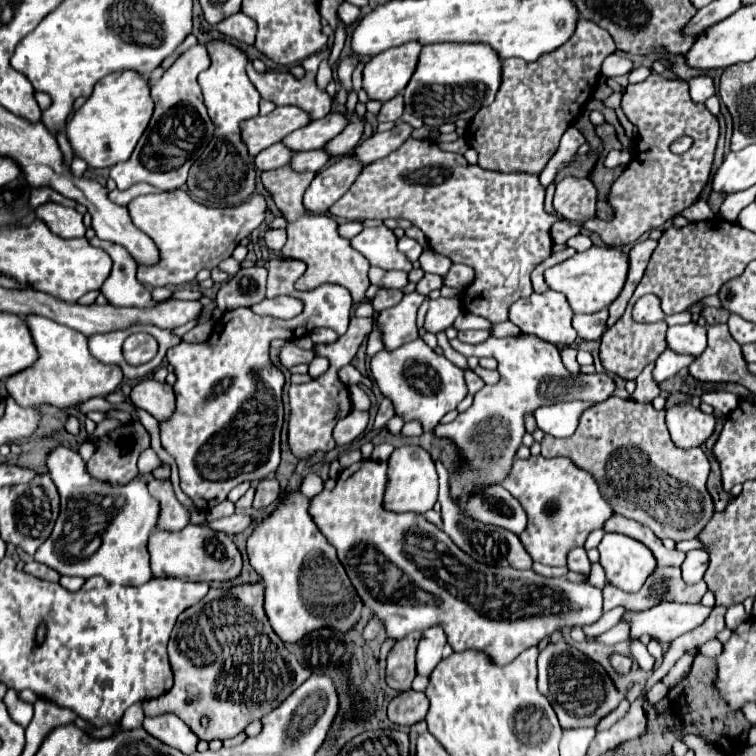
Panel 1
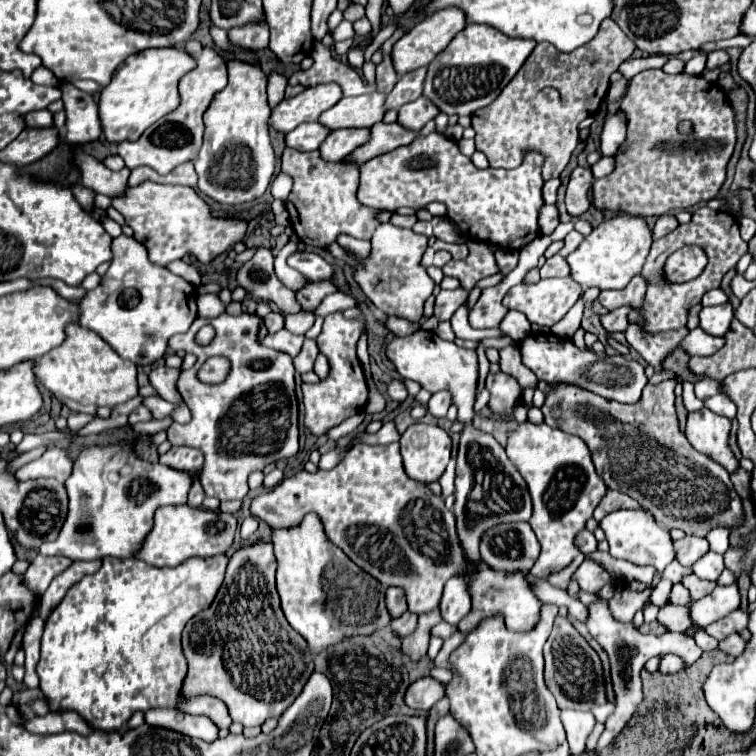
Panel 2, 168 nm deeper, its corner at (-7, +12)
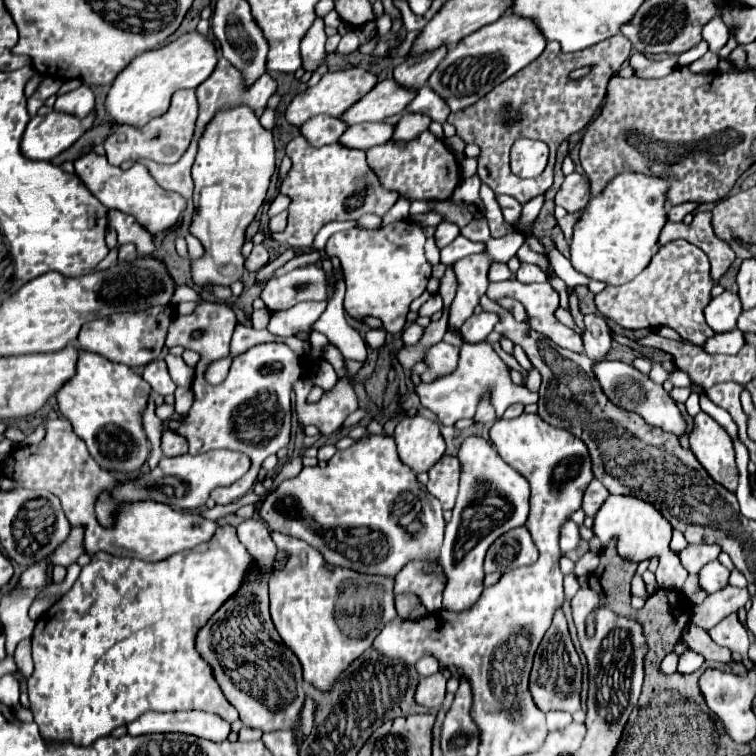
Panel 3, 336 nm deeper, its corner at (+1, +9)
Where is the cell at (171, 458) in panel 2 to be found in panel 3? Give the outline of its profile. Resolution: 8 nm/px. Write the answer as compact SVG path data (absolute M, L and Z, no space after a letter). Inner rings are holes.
M166 429L162 433L162 453L164 455L184 455L184 453L188 453L186 437L178 435L178 431Z

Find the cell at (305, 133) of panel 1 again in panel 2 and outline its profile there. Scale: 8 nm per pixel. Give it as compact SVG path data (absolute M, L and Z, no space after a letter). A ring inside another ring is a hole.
M364 94L354 98L342 98L334 108L322 112L318 122L326 124L330 130L338 128L370 128L372 124L380 122L384 116L384 94Z

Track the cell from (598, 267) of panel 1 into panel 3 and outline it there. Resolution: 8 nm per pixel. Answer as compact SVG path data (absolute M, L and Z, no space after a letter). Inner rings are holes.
M636 171L618 173L600 195L592 197L578 221L570 241L572 267L606 285L622 285L638 277L658 251L658 237L668 221L668 179Z

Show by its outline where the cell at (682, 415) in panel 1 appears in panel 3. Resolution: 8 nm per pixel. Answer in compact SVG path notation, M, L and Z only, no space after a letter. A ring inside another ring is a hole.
M704 411L694 417L694 425L690 431L690 447L696 459L716 483L720 483L728 491L736 491L738 469L732 439L726 429L720 427Z

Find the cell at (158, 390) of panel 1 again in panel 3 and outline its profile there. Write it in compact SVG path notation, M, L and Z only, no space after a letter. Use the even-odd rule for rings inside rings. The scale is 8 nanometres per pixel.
M154 359L152 363L148 363L142 377L144 377L144 381L150 383L152 391L156 391L160 395L170 395L176 391L176 383L170 379L164 359Z

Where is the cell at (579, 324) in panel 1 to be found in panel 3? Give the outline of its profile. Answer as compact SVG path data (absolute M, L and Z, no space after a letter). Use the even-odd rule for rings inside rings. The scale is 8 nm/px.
M670 241L660 247L652 257L652 263L630 283L618 287L606 287L596 295L596 307L604 317L614 319L626 329L658 329L670 327L684 341L702 347L714 331L704 319L704 307L710 303L710 291L714 281L710 279L710 263L706 255L688 241Z

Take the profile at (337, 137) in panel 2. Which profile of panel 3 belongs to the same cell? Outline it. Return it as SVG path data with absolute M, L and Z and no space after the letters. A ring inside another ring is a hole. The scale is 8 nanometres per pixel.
M358 123L358 125L352 125L342 137L340 137L340 143L344 143L346 147L352 147L352 149L370 149L374 145L382 145L386 141L392 139L394 135L394 127L396 125L390 125L390 123Z

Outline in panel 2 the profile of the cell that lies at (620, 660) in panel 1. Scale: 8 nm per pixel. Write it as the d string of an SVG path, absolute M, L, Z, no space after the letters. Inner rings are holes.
M598 600L596 604L592 604L588 608L590 616L588 616L588 630L592 634L594 640L598 640L598 644L608 652L610 656L610 666L612 666L612 682L614 682L614 692L616 692L616 710L614 714L606 720L606 730L604 734L600 736L598 740L598 750L606 748L618 734L620 730L626 726L626 722L632 718L632 714L636 712L638 704L642 702L642 682L640 682L640 672L642 672L642 666L648 658L652 656L658 656L658 654L672 653L681 657L686 668L700 658L702 650L698 644L696 644L694 638L688 638L684 633L671 633L666 632L660 636L653 634L640 634L630 622L618 622L612 618L608 606L606 606L606 600Z

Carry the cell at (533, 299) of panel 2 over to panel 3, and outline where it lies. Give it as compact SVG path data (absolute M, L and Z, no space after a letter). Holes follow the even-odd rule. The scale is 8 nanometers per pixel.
M516 279L516 281L490 283L490 287L488 287L488 297L490 297L492 301L504 299L504 297L518 299L518 301L526 307L526 311L528 311L528 315L530 315L530 321L528 321L528 323L532 325L532 329L540 331L542 335L548 335L556 345L562 345L564 349L570 349L570 351L574 351L574 353L582 353L582 351L584 351L584 347L582 347L582 335L574 333L572 329L568 329L568 327L564 327L562 323L556 321L554 311L556 311L556 307L558 307L558 293L552 289L552 285L550 285L548 281L544 281L544 283L532 283L532 285L520 283L518 279Z

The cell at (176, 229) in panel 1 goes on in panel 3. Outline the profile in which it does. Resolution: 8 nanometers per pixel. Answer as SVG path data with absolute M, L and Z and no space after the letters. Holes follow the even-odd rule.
M90 151L74 161L74 173L106 207L134 215L142 225L150 229L150 233L174 227L182 219L182 211L186 209L186 199L182 199L178 193L170 193L158 187L158 183L154 183L154 179L150 177L148 169L140 163L134 163L128 171L122 171L120 167L112 167L104 155Z

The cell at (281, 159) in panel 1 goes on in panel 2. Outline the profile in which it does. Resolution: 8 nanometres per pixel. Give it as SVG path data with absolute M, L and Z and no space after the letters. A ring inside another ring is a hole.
M306 122L300 124L296 130L286 134L284 142L288 148L298 148L300 152L310 152L320 146L320 142L330 134L328 128L324 128L318 122Z

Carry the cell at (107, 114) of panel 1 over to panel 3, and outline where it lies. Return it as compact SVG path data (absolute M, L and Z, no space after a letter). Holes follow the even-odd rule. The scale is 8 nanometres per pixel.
M198 31L186 33L160 49L144 51L114 79L106 99L106 111L120 125L146 125L150 119L168 111L170 99L178 89L196 89L200 83L204 83L212 75L218 57L218 47Z

